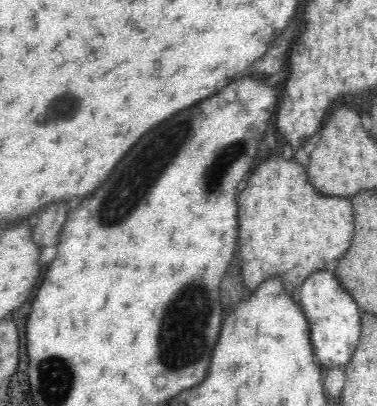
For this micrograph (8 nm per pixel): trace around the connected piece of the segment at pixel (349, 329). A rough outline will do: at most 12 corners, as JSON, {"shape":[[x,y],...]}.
{"shape":[[329,271],[299,289],[313,355],[345,369],[361,315]]}

